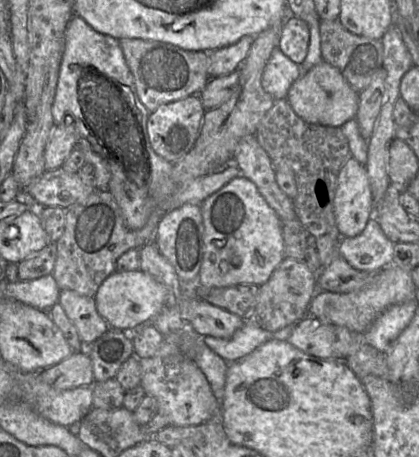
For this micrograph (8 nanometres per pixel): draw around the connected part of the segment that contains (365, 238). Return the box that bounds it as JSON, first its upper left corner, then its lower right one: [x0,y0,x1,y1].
[338,217,394,273]

